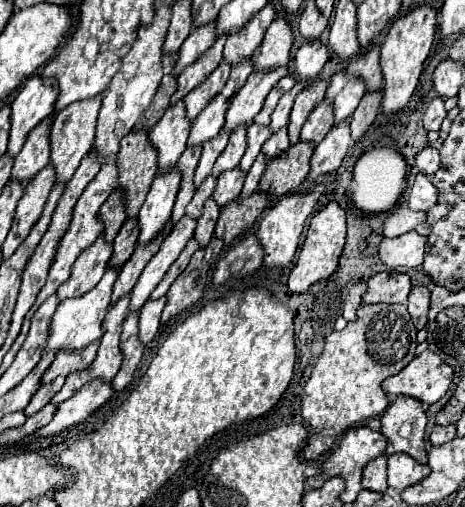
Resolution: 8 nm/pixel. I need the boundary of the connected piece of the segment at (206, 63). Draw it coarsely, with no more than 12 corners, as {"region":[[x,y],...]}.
{"region":[[225,38],[179,74],[171,106],[183,100],[223,60]]}

